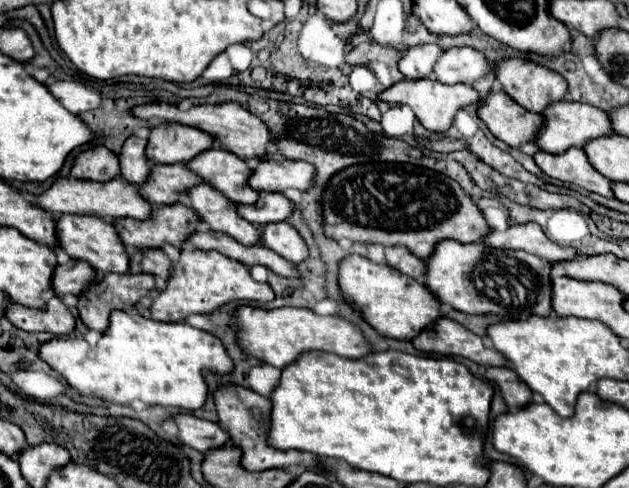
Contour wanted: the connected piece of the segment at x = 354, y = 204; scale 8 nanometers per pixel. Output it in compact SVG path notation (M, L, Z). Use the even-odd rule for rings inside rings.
M353 164L343 172L335 172L335 176L331 176L323 192L321 212L323 232L331 240L349 238L353 242L365 244L405 246L417 258L427 258L439 240L451 238L457 242L479 242L489 230L475 202L461 190L461 186L455 180L451 180L445 174L413 164Z

